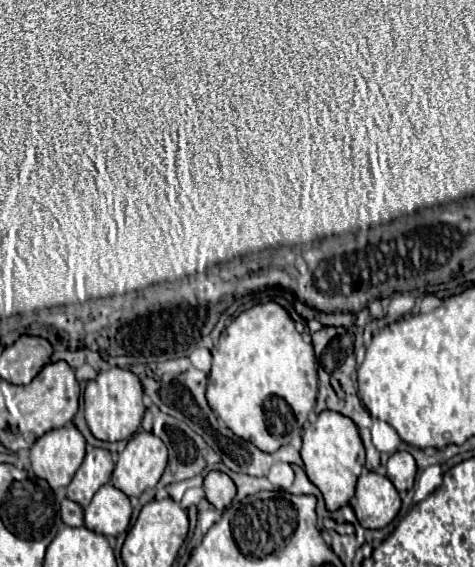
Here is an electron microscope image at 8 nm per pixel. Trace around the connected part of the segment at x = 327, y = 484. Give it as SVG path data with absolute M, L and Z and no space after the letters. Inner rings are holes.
M322 411L318 419L304 429L300 455L302 455L308 479L324 495L326 509L336 511L348 505L350 499L354 497L356 481L364 467L364 445L354 421L336 411Z

